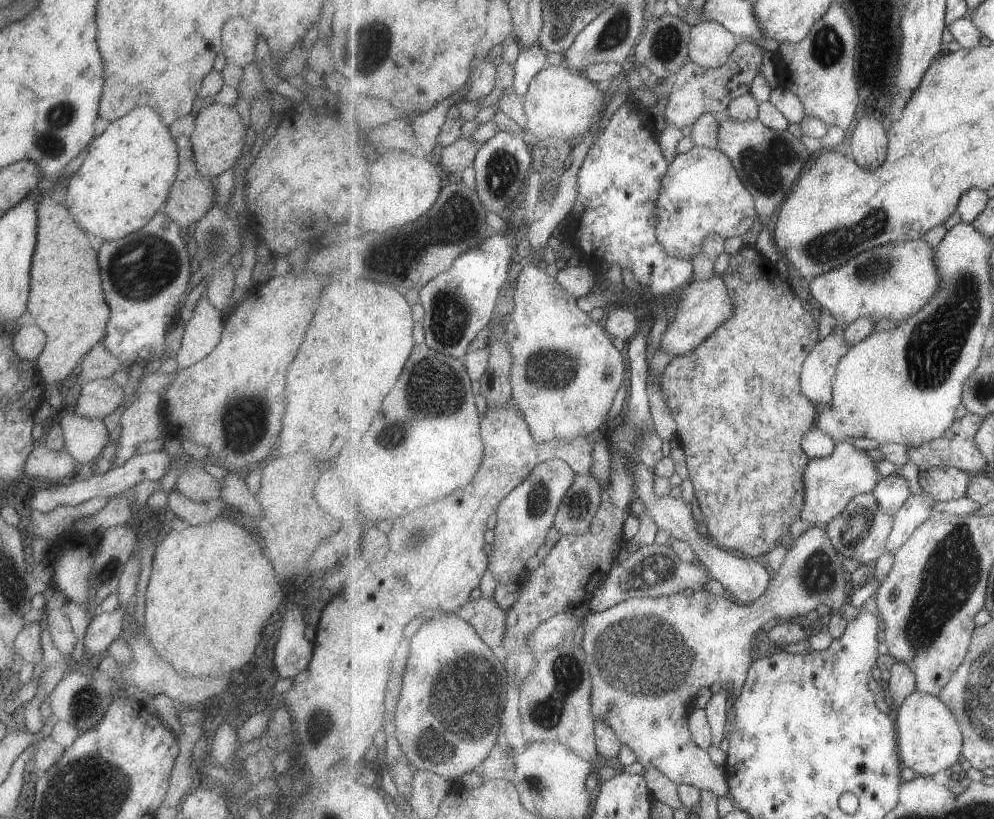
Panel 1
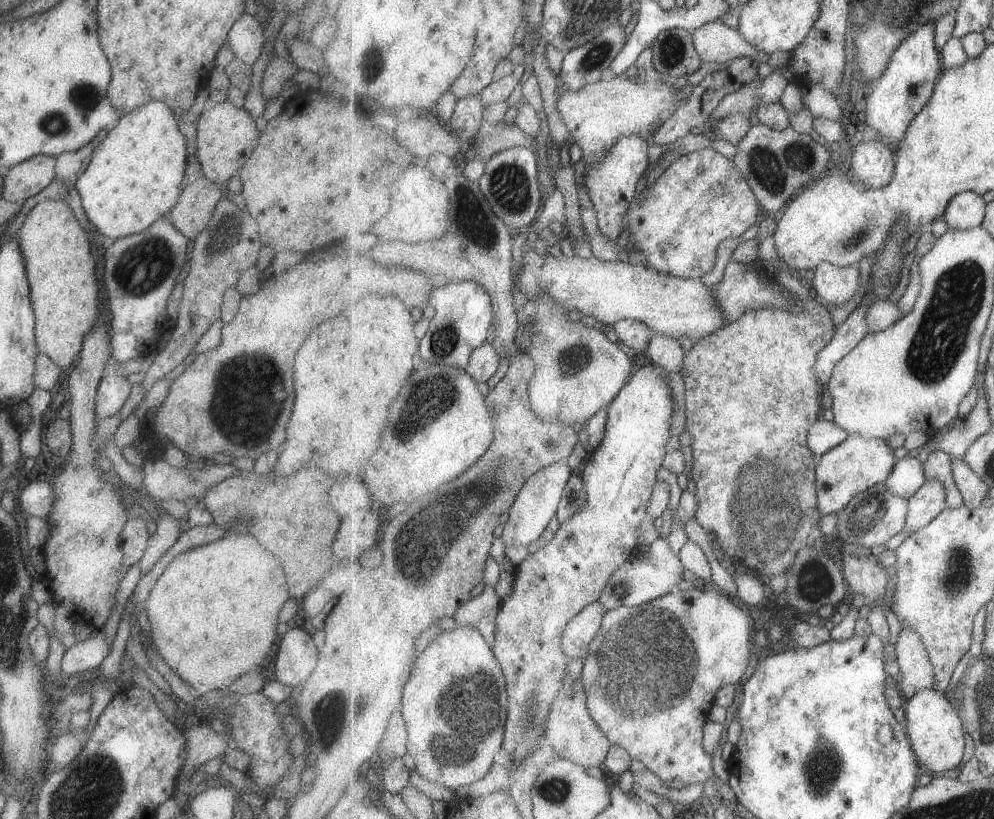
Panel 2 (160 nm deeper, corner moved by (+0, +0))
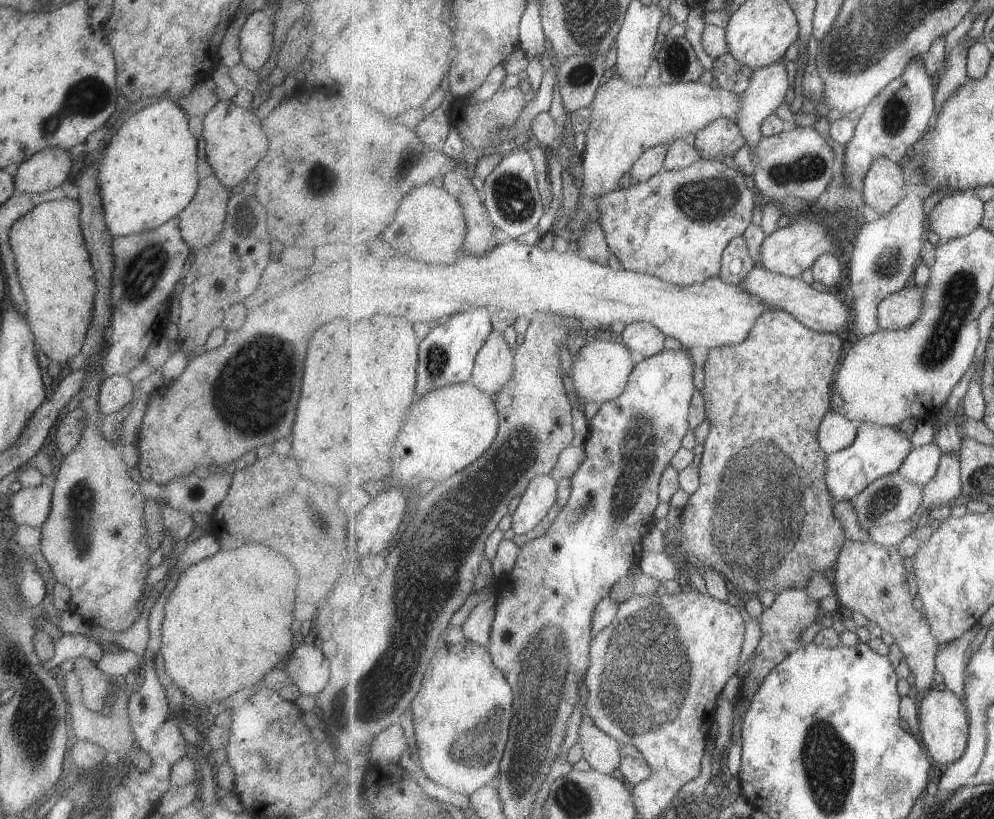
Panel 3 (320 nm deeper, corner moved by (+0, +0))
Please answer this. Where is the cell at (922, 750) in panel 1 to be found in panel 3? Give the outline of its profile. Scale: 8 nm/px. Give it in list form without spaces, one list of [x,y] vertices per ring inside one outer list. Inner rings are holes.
[[[942,686],[929,689],[927,696],[922,700],[918,717],[922,726],[923,746],[933,763],[941,762],[950,766],[962,758],[970,740],[970,712],[963,697]]]

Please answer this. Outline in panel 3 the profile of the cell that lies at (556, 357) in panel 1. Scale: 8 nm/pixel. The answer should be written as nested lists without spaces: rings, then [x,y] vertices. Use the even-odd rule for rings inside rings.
[[[605,332],[587,339],[575,357],[577,360],[573,361],[571,367],[571,380],[581,406],[591,400],[601,405],[622,395],[639,359],[625,343],[614,342]]]

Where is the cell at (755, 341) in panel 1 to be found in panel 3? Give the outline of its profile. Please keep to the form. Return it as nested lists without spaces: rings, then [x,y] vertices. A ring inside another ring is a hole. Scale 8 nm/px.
[[[771,309],[756,320],[750,335],[740,345],[717,347],[708,351],[704,367],[704,388],[701,394],[705,400],[705,416],[710,421],[710,430],[703,443],[704,450],[700,466],[701,486],[697,492],[689,496],[678,518],[678,527],[670,528],[664,533],[664,541],[666,542],[665,554],[669,555],[669,558],[672,558],[680,566],[681,575],[676,580],[682,585],[683,589],[688,588],[687,582],[689,582],[689,569],[686,567],[687,561],[693,563],[699,572],[708,567],[715,568],[717,572],[729,580],[729,584],[741,596],[746,597],[759,595],[767,589],[773,591],[776,595],[785,589],[805,589],[809,584],[810,576],[814,572],[819,571],[829,573],[830,575],[834,573],[840,552],[846,543],[845,530],[839,528],[837,516],[833,512],[836,498],[831,494],[828,487],[826,465],[828,454],[821,448],[818,434],[823,417],[829,412],[829,406],[832,406],[831,386],[833,386],[833,380],[836,380],[837,373],[835,370],[837,370],[837,364],[839,364],[841,356],[844,356],[844,354],[841,354],[841,350],[843,350],[843,338],[841,336],[835,333],[822,333],[813,330],[804,325],[790,312],[783,309]],[[757,442],[759,442],[759,452],[743,452],[745,448],[751,448]],[[678,540],[683,543],[680,549],[687,556],[686,559],[676,553]]]

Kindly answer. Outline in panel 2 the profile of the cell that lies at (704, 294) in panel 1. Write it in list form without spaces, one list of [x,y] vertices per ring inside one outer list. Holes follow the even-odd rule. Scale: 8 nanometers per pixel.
[[[734,260],[728,264],[724,279],[712,286],[712,291],[727,316],[727,322],[736,321],[747,311],[753,309],[777,307],[791,311],[794,308],[795,299],[797,299],[795,293],[793,293],[792,296],[786,293],[781,283],[777,281],[774,283],[763,282],[757,267],[736,263]]]

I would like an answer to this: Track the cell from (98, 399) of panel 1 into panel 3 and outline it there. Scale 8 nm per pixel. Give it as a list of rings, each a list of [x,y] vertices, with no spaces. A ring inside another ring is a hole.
[[[111,375],[101,380],[98,386],[98,410],[101,416],[113,414],[125,405],[131,405],[136,387],[121,375]]]

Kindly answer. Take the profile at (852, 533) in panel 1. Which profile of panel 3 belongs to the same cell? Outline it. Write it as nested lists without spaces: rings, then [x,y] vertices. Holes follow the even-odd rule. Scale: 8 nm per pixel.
[[[899,471],[878,478],[851,502],[855,508],[859,523],[865,530],[871,526],[903,522],[913,517],[917,508],[923,505],[924,486],[906,479]]]

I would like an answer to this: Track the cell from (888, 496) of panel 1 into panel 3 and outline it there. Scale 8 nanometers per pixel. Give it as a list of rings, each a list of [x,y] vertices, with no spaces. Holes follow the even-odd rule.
[[[930,442],[917,447],[906,458],[899,472],[906,479],[925,486],[937,474],[942,454],[937,443]]]

